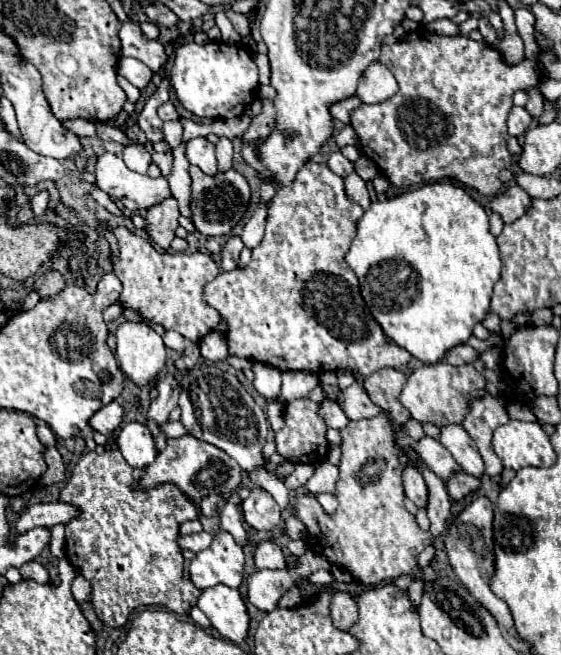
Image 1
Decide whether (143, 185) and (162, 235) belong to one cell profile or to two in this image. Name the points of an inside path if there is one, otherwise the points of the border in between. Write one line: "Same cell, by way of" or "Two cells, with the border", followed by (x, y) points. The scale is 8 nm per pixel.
Two cells, with the border (143, 214), (146, 213), (151, 207), (154, 207), (155, 205), (162, 203), (165, 199), (171, 198), (172, 196)

